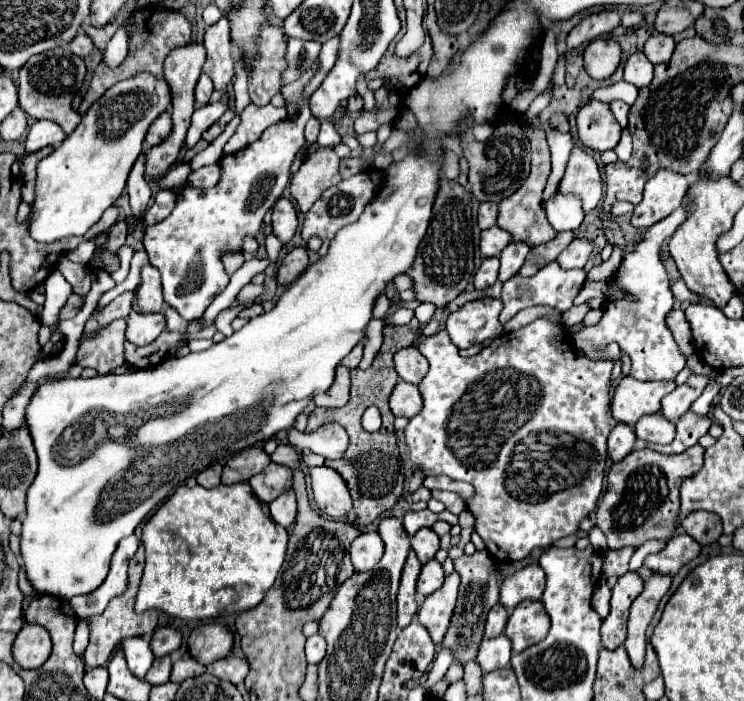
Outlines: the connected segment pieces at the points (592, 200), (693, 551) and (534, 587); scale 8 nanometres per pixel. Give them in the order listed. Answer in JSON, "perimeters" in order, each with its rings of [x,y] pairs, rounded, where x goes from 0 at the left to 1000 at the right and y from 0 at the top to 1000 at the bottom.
{"perimeters":[[[[770,211],[759,243],[759,257],[751,262],[751,274],[778,280],[784,288],[784,302],[792,302],[805,291],[810,274],[808,248],[797,223],[784,211]]],[[[913,759],[907,767],[897,773],[897,779],[888,787],[870,793],[864,807],[872,810],[875,816],[905,822],[913,816],[918,805],[937,796],[940,787],[942,787],[942,776],[934,773],[929,765],[923,765],[921,759]]],[[[722,802],[692,816],[673,830],[673,862],[687,870],[700,856],[724,856],[733,839],[733,816]]]]}

